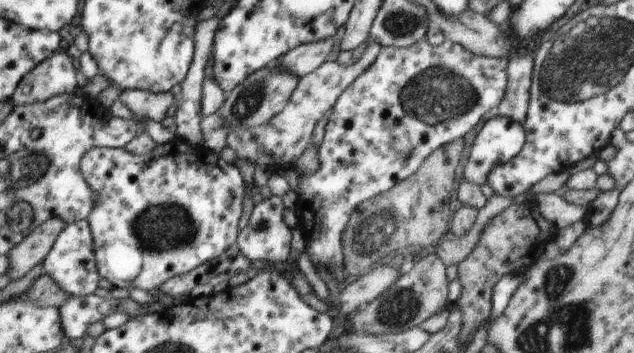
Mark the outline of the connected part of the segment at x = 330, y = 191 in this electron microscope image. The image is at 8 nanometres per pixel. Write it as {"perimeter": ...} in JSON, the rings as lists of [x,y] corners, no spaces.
{"perimeter":[[[424,37],[420,41],[414,43],[410,47],[395,48],[381,46],[374,63],[354,81],[350,83],[342,95],[338,96],[334,107],[331,109],[332,117],[325,125],[324,139],[320,143],[318,148],[318,157],[320,161],[320,169],[316,173],[304,174],[298,172],[298,201],[296,207],[294,207],[295,214],[299,220],[299,228],[305,233],[306,239],[306,251],[310,256],[310,261],[317,267],[319,265],[325,267],[326,271],[330,273],[337,283],[347,283],[352,277],[349,273],[344,271],[344,253],[342,247],[342,235],[348,227],[350,216],[357,211],[357,207],[366,200],[370,200],[374,196],[384,194],[391,187],[394,187],[396,183],[402,182],[403,179],[408,179],[412,174],[418,171],[418,168],[422,165],[422,162],[435,150],[446,143],[463,139],[466,133],[470,133],[492,109],[496,109],[502,99],[504,99],[505,91],[507,90],[508,83],[508,57],[486,57],[486,55],[476,55],[476,53],[470,53],[468,49],[464,49],[462,45],[454,42],[444,40],[444,43],[433,46],[428,43],[428,40]]]}

